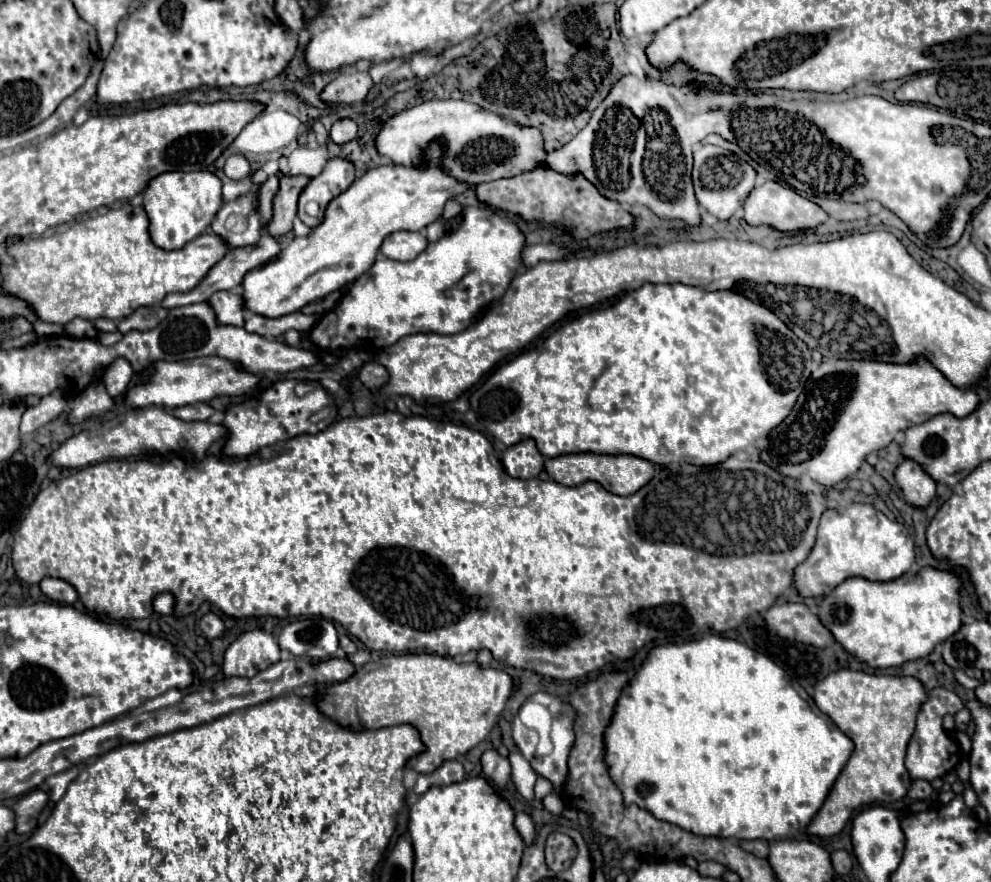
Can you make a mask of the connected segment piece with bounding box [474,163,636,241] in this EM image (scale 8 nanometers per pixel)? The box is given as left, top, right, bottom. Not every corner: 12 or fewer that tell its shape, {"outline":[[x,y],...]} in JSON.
{"outline":[[540,163],[474,187],[478,201],[576,241],[636,217],[582,173]]}

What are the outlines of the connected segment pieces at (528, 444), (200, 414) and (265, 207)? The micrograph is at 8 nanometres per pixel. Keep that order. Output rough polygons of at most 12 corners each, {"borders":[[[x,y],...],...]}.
{"borders":[[[532,439],[506,449],[502,463],[510,477],[532,479],[544,469]],[[206,403],[182,405],[172,415],[182,421],[206,421],[214,409]],[[270,175],[258,187],[258,217],[268,223],[278,177]]]}

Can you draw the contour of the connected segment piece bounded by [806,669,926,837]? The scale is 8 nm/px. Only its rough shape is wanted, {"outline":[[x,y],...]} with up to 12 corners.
{"outline":[[838,669],[814,703],[854,751],[806,833],[898,801],[926,701],[914,677]]}

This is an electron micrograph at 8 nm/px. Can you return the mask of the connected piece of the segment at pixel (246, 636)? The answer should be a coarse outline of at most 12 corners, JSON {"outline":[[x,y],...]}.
{"outline":[[242,633],[224,653],[226,677],[254,677],[280,661],[276,637]]}

